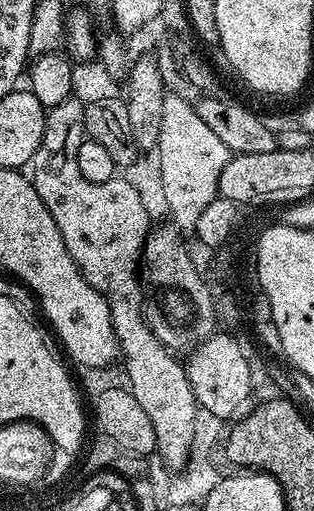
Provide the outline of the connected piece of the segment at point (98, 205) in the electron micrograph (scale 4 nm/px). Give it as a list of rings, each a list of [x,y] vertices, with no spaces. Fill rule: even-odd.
[[[79,97],[67,98],[62,104],[51,107],[44,116],[42,144],[38,144],[38,152],[34,152],[30,163],[32,187],[42,196],[42,204],[54,216],[54,224],[58,224],[58,232],[66,244],[66,252],[74,260],[74,264],[82,272],[82,276],[106,300],[110,308],[110,320],[114,324],[114,336],[118,343],[118,354],[124,358],[124,370],[128,373],[127,389],[131,390],[134,400],[142,404],[146,416],[150,416],[150,424],[154,424],[156,450],[160,454],[159,461],[169,471],[180,472],[187,467],[192,457],[192,442],[195,439],[198,407],[192,385],[188,379],[187,369],[182,365],[175,353],[163,346],[154,336],[152,329],[144,319],[145,287],[142,285],[142,259],[144,243],[148,241],[148,210],[144,207],[144,198],[140,190],[123,176],[106,180],[102,184],[94,184],[82,176],[76,159],[77,143],[68,139],[68,110],[79,111],[82,102]]]

